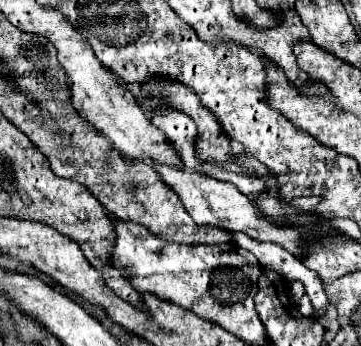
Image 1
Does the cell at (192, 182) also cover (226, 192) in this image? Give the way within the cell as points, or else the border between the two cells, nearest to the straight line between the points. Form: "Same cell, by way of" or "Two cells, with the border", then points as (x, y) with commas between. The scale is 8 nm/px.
Same cell, by way of (209, 186)

